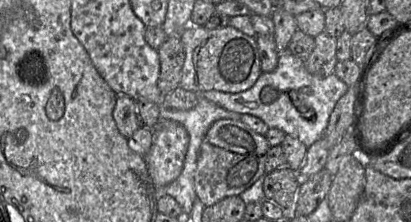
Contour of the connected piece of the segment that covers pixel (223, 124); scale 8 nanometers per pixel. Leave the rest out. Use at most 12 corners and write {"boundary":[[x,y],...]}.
{"boundary":[[214,122],[201,143],[194,190],[205,206],[266,174],[265,135]]}

